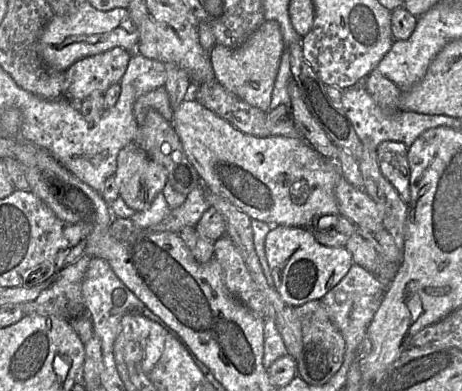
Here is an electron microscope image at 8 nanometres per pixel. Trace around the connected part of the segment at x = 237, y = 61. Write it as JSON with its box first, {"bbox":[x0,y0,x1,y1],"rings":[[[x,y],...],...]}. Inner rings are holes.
{"bbox":[209,20,284,112],"rings":[[[264,20],[241,46],[228,48],[214,44],[209,53],[216,81],[249,105],[269,112],[283,52],[284,40],[279,23]]]}

